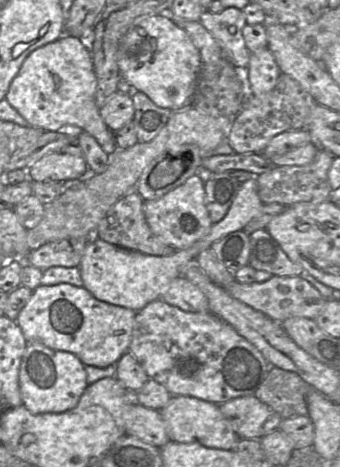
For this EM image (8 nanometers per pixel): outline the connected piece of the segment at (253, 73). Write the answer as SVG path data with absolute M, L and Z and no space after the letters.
M268 47L250 52L247 76L252 94L260 95L272 90L281 74Z

